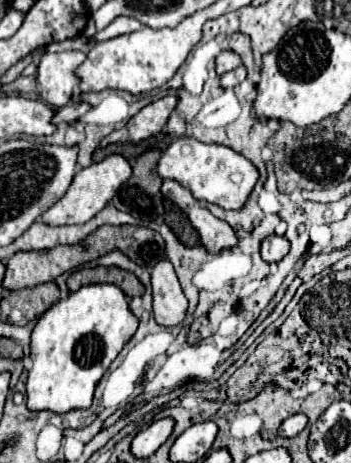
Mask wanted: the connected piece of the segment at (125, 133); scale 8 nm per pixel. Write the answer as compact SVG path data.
M167 95L167 97L161 97L159 101L143 107L137 115L133 115L127 121L127 125L109 133L99 143L99 147L107 147L109 143L137 143L137 141L143 141L143 139L157 135L163 129L163 125L167 123L177 101L179 101L179 97Z

